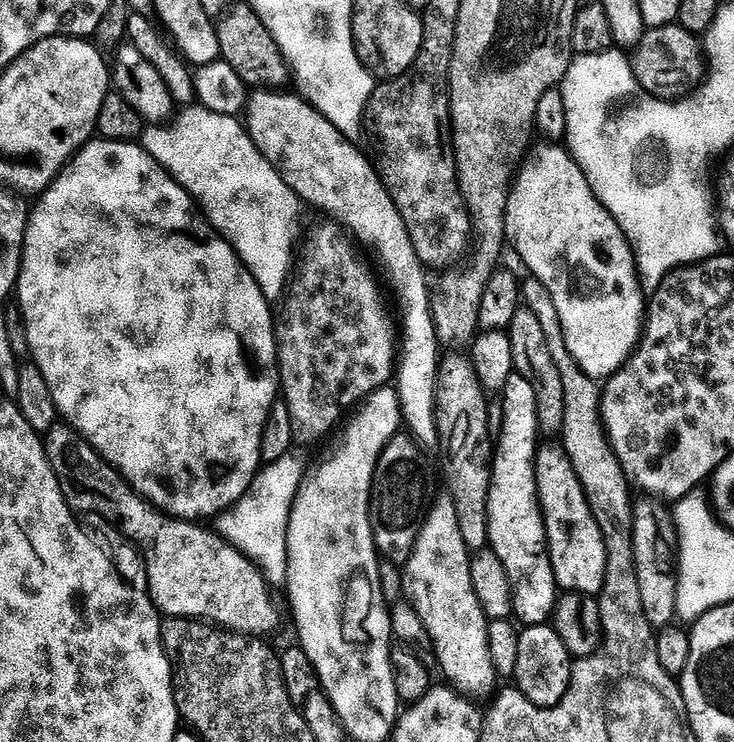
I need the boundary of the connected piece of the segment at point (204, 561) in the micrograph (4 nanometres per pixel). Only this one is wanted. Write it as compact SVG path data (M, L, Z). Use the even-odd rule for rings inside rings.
M59 422L42 440L48 461L52 463L54 474L60 483L64 500L72 507L73 513L97 512L108 524L113 524L130 543L136 544L144 555L144 572L148 575L148 588L152 603L165 617L187 616L189 620L211 622L219 627L245 634L255 633L266 623L262 610L270 610L268 593L270 588L265 583L261 571L236 547L229 544L223 536L208 526L201 526L191 520L178 520L167 515L159 508L153 508L143 496L140 496L122 479L115 468L111 468L87 440L67 423Z

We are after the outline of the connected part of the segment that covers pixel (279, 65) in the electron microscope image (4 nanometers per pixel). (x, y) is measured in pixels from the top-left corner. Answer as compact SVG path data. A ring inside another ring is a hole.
M237 3L219 21L216 33L218 34L218 46L220 47L220 59L225 60L229 66L234 69L234 74L238 74L238 78L242 78L244 83L256 90L280 90L285 86L284 83L289 83L290 69L286 58L282 54L282 50L278 46L278 42L274 42L272 32L266 30L266 26L258 18L258 14L252 8L251 3Z

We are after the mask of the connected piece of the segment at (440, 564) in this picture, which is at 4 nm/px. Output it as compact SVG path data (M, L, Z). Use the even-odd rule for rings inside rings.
M444 502L436 509L429 511L424 517L424 525L420 536L416 540L414 550L410 554L408 563L403 565L404 592L408 603L417 612L418 618L425 624L426 630L432 639L432 649L435 659L440 659L440 668L449 685L461 696L472 702L484 702L489 698L484 692L492 696L488 688L494 692L498 688L498 675L494 662L490 656L490 642L488 641L489 619L478 602L478 594L474 594L474 582L470 582L470 562L472 556L470 549L462 538L462 530L458 530L458 514L456 507L451 502ZM472 684L484 684L484 692L476 688L472 692Z

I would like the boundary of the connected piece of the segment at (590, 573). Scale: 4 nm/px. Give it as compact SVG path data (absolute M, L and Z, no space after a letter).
M541 443L537 447L535 480L557 587L564 592L599 595L605 584L605 540L563 445Z

